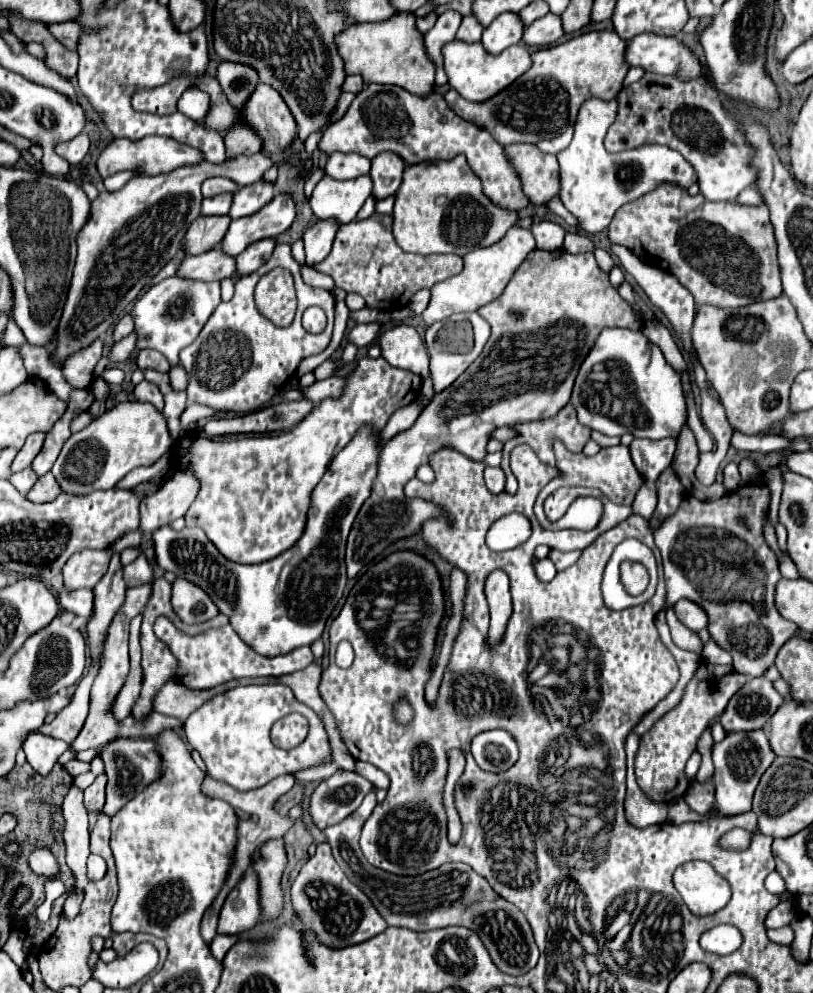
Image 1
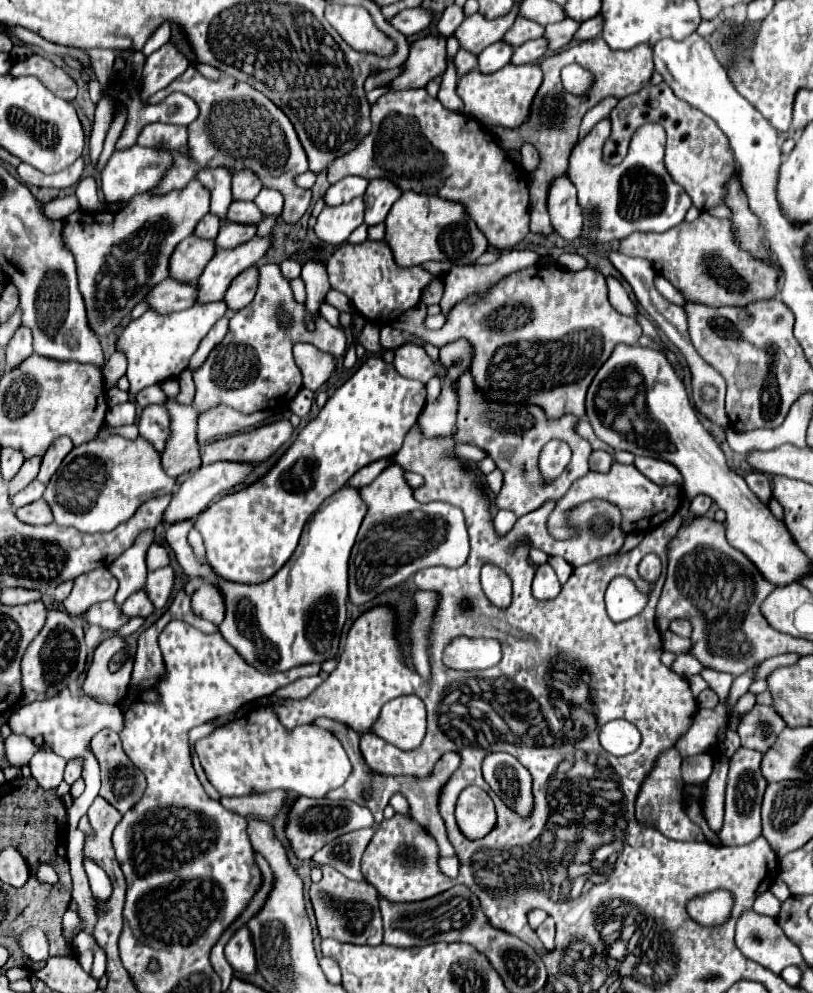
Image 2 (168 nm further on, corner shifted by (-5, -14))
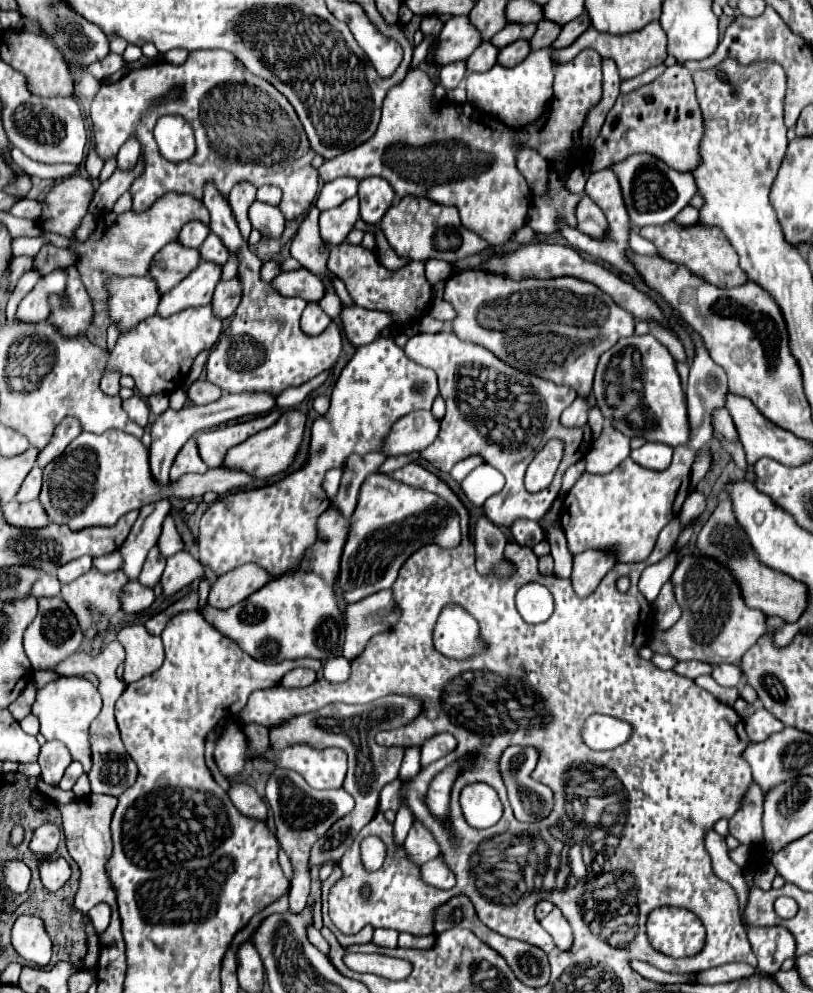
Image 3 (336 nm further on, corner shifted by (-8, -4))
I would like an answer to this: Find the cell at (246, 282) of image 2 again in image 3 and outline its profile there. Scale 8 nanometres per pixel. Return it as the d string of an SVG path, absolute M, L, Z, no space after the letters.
M237 277L219 283L217 289L215 289L213 301L211 301L213 315L217 319L231 317L235 313L237 305L239 305L239 301L241 301L241 283L239 283Z

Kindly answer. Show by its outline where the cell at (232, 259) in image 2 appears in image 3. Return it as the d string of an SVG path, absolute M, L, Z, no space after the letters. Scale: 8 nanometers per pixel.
M199 263L179 285L165 293L159 301L157 315L171 317L189 307L203 307L211 303L213 289L221 279L221 267L211 263Z

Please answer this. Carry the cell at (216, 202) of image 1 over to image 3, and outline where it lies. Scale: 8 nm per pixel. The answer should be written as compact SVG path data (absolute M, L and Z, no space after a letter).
M189 221L189 223L181 229L177 241L179 241L183 247L197 249L197 247L201 247L201 243L205 241L207 235L209 235L209 227L207 227L207 225L203 225L201 221Z

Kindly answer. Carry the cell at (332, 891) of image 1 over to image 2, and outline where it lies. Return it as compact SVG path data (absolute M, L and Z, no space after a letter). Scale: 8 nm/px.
M322 867L322 881L312 883L310 901L318 921L318 933L322 939L332 937L342 943L354 945L380 945L382 943L382 919L378 909L378 891L370 883L358 883L342 877L332 867Z

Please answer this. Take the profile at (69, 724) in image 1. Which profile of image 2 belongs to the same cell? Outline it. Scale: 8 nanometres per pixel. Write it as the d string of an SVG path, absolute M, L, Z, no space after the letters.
M10 735L4 741L4 759L10 765L18 765L24 767L30 763L32 755L38 753L38 749L46 749L46 745L36 745L32 739L24 737L24 735Z

